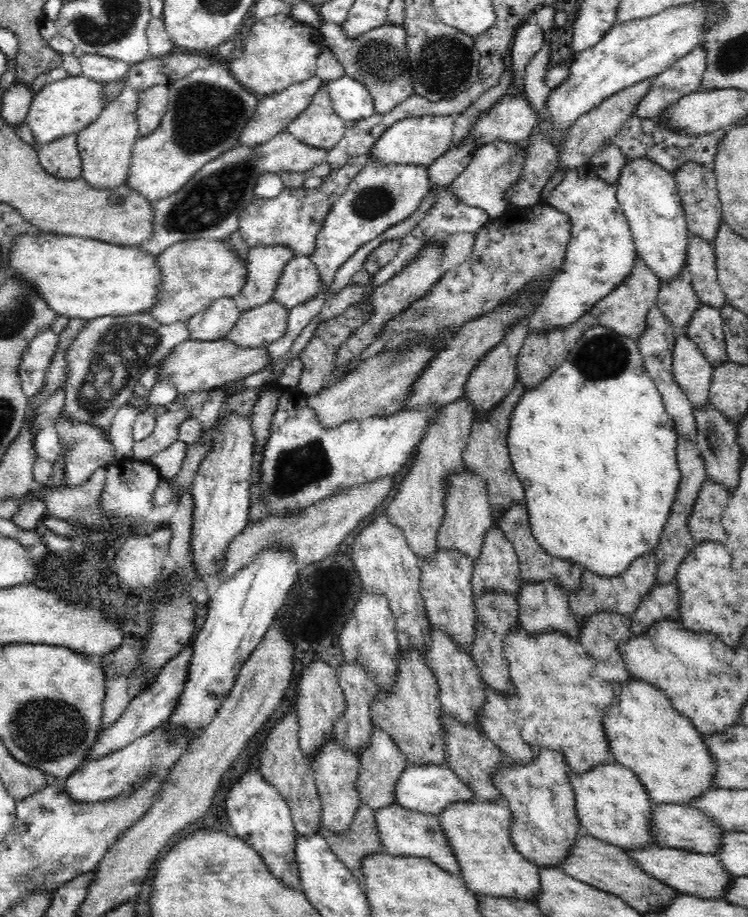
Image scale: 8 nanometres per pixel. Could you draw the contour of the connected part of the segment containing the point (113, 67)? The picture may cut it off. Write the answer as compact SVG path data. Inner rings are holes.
M86 53L80 57L80 65L82 68L81 76L102 84L124 80L131 67L126 62L108 56Z

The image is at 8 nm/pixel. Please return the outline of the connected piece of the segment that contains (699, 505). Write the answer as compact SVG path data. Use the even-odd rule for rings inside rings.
M707 476L697 496L688 517L689 529L696 543L714 540L717 544L726 544L721 514L728 506L730 491Z

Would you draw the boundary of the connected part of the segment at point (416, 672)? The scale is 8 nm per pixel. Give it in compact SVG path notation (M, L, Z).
M412 647L407 653L402 649L397 656L397 673L394 686L390 692L380 689L375 701L371 704L371 717L374 724L388 732L400 747L408 763L436 763L446 765L445 736L441 725L440 688L432 669L427 665L418 649Z

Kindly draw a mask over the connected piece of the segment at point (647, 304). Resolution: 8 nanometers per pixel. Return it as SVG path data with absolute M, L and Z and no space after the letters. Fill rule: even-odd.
M638 255L632 272L614 290L596 302L590 313L597 318L598 325L615 330L618 334L623 334L633 340L638 340L644 332L648 311L651 306L655 305L660 285L661 280L658 275L652 272L644 259Z

